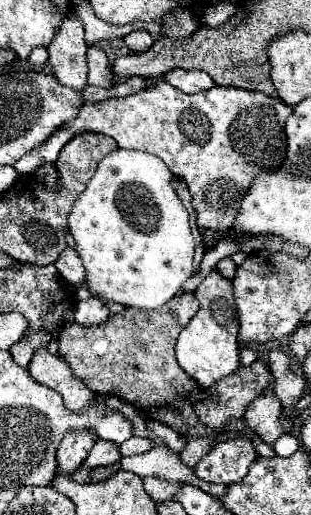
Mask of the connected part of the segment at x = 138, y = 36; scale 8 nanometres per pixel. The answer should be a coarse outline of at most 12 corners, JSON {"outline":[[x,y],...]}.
{"outline":[[139,29],[125,37],[133,53],[141,53],[153,45],[153,37]]}

